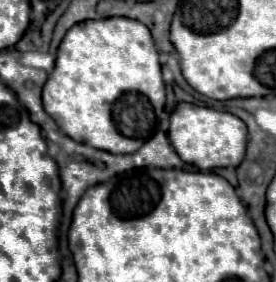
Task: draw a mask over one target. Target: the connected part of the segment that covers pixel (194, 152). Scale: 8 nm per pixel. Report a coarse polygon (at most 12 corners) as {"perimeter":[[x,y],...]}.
{"perimeter":[[179,104],[169,140],[199,170],[239,166],[247,126]]}

